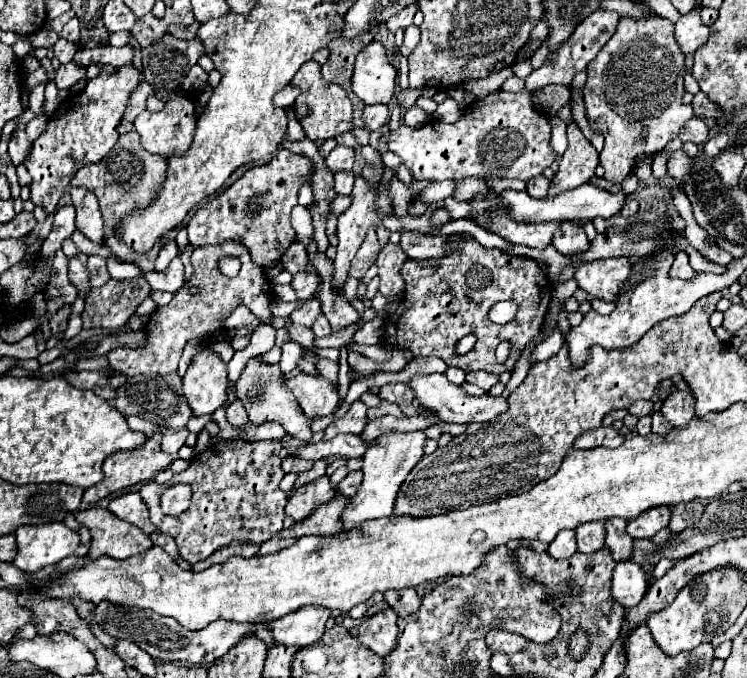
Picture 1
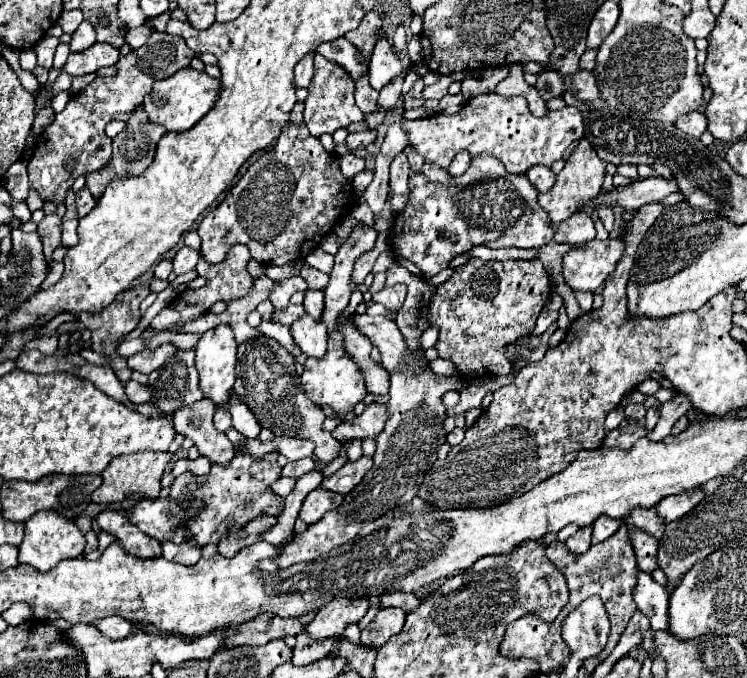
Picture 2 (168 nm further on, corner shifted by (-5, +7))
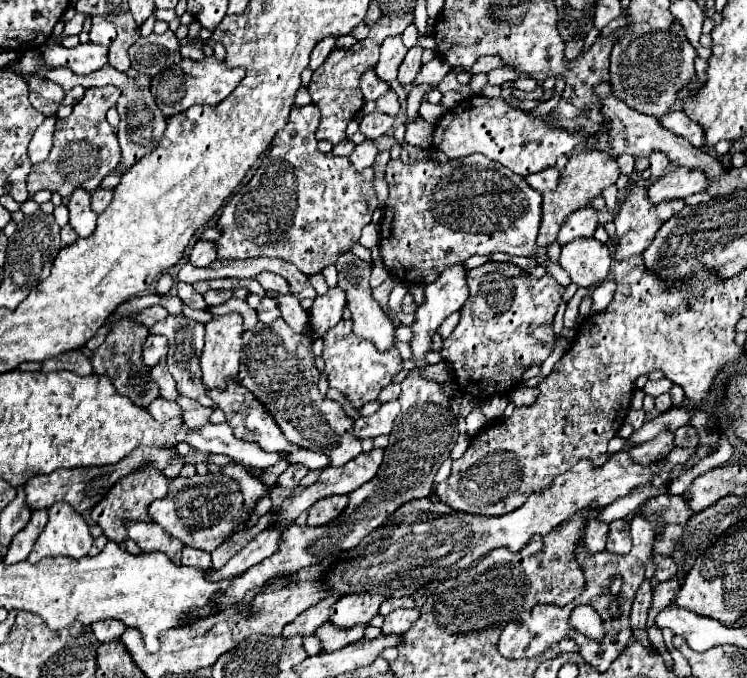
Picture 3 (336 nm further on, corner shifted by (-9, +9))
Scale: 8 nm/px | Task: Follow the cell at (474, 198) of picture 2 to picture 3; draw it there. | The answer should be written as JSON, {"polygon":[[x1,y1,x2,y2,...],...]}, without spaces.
{"polygon":[[472,154,446,164,432,160,410,160,406,164,400,160,390,160,386,168,386,182,390,196,380,222,380,254,386,270,400,282,434,282,434,278,438,278,438,274,442,274,446,268,462,264,474,254,504,252,510,256,534,256,538,262,548,258,546,250,538,248,536,244,542,218,542,194,532,190,522,176,486,158,484,154]]}

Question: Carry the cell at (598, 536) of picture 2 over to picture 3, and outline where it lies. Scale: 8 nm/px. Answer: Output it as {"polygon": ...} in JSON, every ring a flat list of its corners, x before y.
{"polygon":[[614,520,608,524,610,532,608,532,608,540,606,540,606,550,614,552,614,554,626,554,632,546,630,542,630,526,626,520]]}

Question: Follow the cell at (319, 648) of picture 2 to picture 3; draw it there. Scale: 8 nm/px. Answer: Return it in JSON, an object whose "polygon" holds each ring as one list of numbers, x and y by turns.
{"polygon":[[328,622,322,624,314,636,320,640,322,648,320,648,320,654,322,652,334,652,334,650,340,650,348,644,354,644,364,636,364,628,366,626,354,626,350,630,338,630,336,626,330,626]]}

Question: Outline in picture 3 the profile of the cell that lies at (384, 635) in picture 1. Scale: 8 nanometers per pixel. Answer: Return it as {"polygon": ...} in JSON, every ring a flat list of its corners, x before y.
{"polygon":[[416,608,414,610,394,610,384,618,382,634,404,634,418,620,418,616,420,612]]}

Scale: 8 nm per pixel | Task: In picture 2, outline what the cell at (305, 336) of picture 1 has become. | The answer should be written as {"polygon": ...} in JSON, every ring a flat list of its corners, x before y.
{"polygon":[[292,276,288,280,280,280,280,282,274,282,270,294,268,294,268,300,272,302,276,308,286,308,288,302,290,302,290,296,298,290,306,290,306,282,302,276]]}

